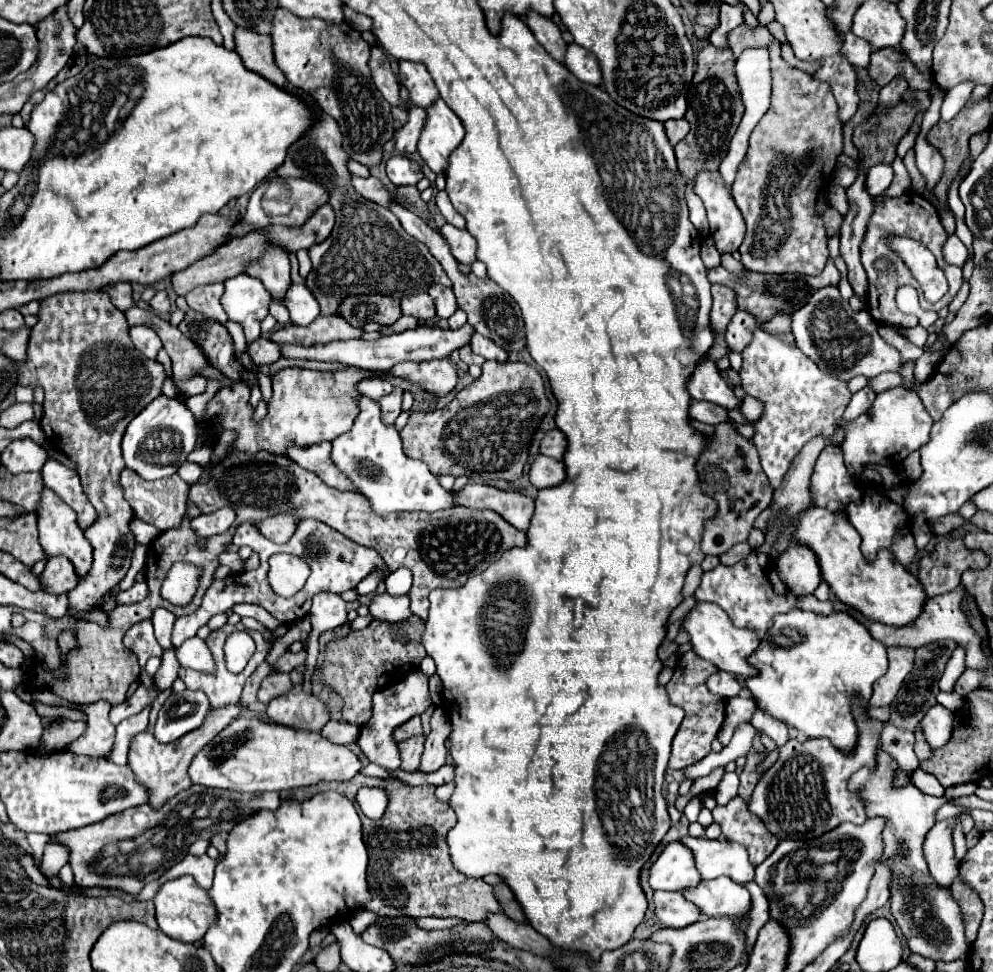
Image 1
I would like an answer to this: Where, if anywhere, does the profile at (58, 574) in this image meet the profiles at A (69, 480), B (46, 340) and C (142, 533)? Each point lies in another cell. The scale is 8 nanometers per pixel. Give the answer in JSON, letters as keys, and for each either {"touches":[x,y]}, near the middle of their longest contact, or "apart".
{"A":"apart","B":{"touches":[74,587]},"C":"apart"}

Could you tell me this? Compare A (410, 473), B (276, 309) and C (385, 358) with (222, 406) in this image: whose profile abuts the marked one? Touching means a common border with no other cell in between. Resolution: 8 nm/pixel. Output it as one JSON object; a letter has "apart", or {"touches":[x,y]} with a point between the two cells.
{"A":{"touches":[353,420]},"B":"apart","C":{"touches":[366,369]}}

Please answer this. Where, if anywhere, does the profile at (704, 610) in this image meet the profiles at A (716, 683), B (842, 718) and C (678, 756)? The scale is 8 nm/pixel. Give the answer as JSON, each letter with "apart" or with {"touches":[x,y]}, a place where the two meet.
{"A":{"touches":[727,672]},"B":{"touches":[753,664]},"C":{"touches":[705,659]}}

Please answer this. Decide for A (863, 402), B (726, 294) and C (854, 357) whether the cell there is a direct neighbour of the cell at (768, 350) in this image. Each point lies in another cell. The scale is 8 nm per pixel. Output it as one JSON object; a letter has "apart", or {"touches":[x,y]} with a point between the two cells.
{"A":{"touches":[845,409]},"B":"apart","C":{"touches":[814,361]}}

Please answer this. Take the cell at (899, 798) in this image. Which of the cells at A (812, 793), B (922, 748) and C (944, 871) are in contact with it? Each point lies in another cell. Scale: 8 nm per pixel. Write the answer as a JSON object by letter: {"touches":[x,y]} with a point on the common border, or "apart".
{"A":{"touches":[856,771]},"B":"apart","C":{"touches":[924,853]}}

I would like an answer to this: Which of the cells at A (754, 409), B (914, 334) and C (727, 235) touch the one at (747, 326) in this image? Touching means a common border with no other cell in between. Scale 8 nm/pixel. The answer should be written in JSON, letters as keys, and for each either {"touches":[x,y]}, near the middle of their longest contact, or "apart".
{"A":"apart","B":"apart","C":"apart"}

